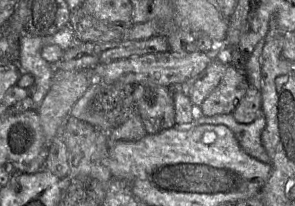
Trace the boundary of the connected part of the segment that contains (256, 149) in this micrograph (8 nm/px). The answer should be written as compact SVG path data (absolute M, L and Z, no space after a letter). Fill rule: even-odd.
M195 109L195 123L197 124L223 124L230 128L237 138L241 148L253 158L263 162L271 163L262 141L261 134L266 125L266 117L263 112L251 123L242 124L230 114L219 114L204 116Z

